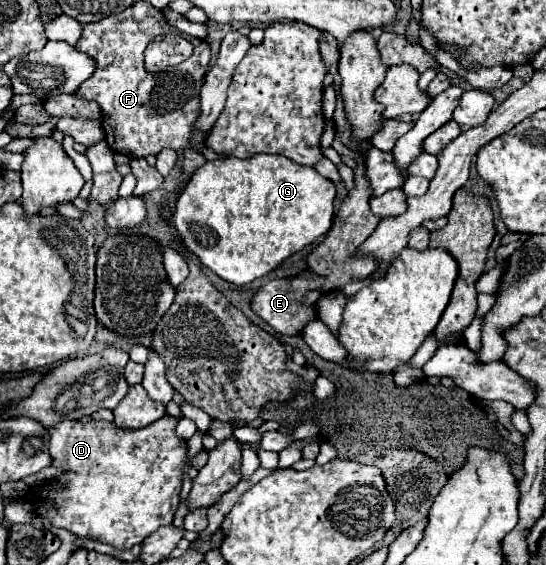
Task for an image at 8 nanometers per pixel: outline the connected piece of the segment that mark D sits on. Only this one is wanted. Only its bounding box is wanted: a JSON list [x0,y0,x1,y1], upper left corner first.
[34,416,188,548]

